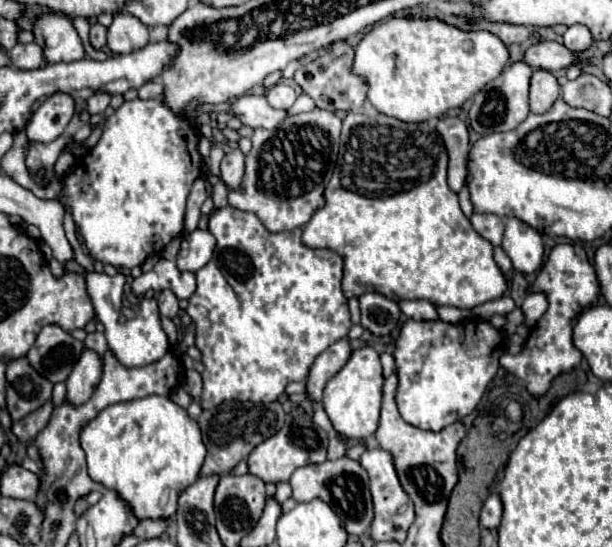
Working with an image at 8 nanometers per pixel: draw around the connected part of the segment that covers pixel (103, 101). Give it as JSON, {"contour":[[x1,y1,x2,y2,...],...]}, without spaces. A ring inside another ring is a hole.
{"contour":[[98,93,98,95,94,95,94,97,90,97,90,99,86,101,86,107,88,107,88,113,90,113,90,115,104,113,108,105,110,105,110,95,108,95,108,93]]}

